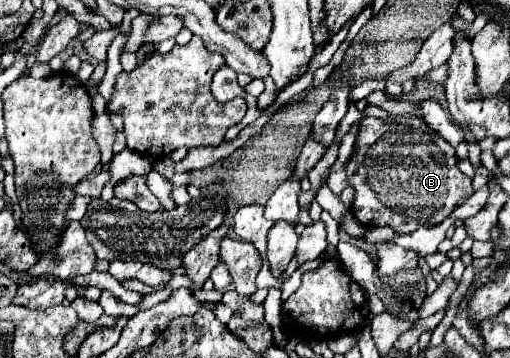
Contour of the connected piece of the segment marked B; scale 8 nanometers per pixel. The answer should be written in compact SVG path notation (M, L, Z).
M406 115L410 121L388 121L364 117L360 123L360 137L356 143L358 153L346 167L348 185L354 189L352 213L358 223L366 227L388 225L396 233L412 233L420 225L440 225L450 213L462 205L472 193L472 179L464 175L456 165L454 147L442 139L434 129L430 129L424 119Z

